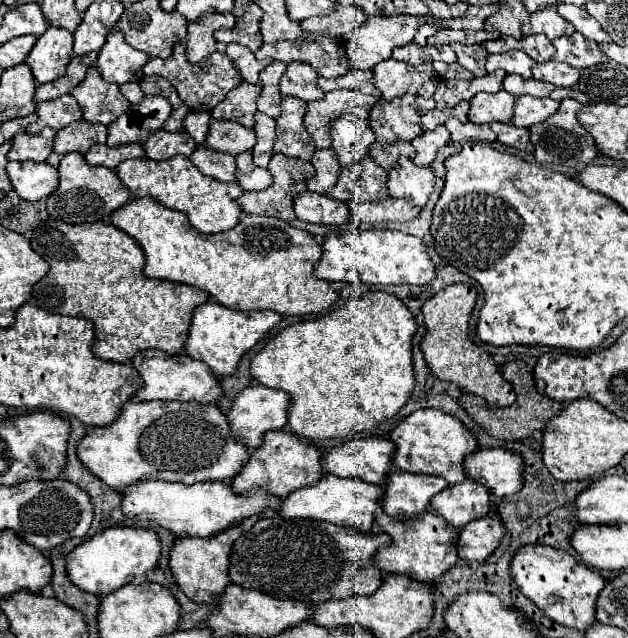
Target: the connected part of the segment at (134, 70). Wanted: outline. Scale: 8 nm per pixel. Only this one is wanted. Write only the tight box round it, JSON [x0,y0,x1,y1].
[96,27,148,83]

